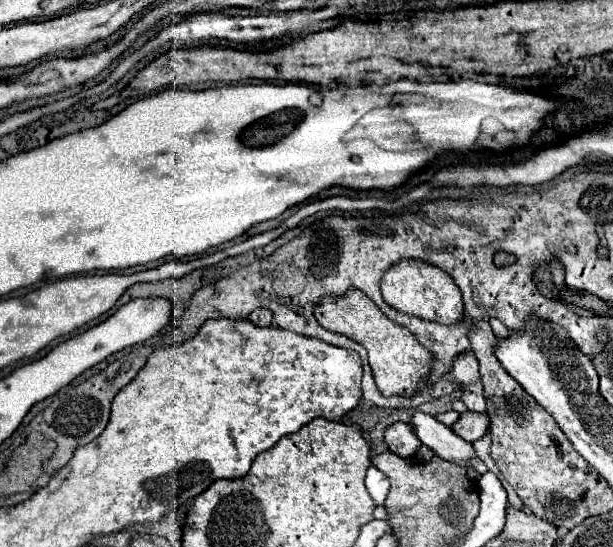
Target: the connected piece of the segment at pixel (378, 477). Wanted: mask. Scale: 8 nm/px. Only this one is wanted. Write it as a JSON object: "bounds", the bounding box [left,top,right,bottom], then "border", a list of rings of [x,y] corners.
{"bounds":[365,466,389,506],"border":[[[369,466],[367,476],[365,476],[365,486],[376,506],[382,505],[383,502],[385,502],[387,492],[389,492],[389,480],[387,480],[387,476],[385,476],[383,472],[379,472],[375,466]]]}

